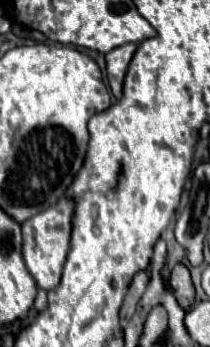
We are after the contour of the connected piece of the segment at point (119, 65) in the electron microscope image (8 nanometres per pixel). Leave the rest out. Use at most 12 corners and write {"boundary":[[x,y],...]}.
{"boundary":[[137,43],[105,55],[109,87],[117,99]]}

